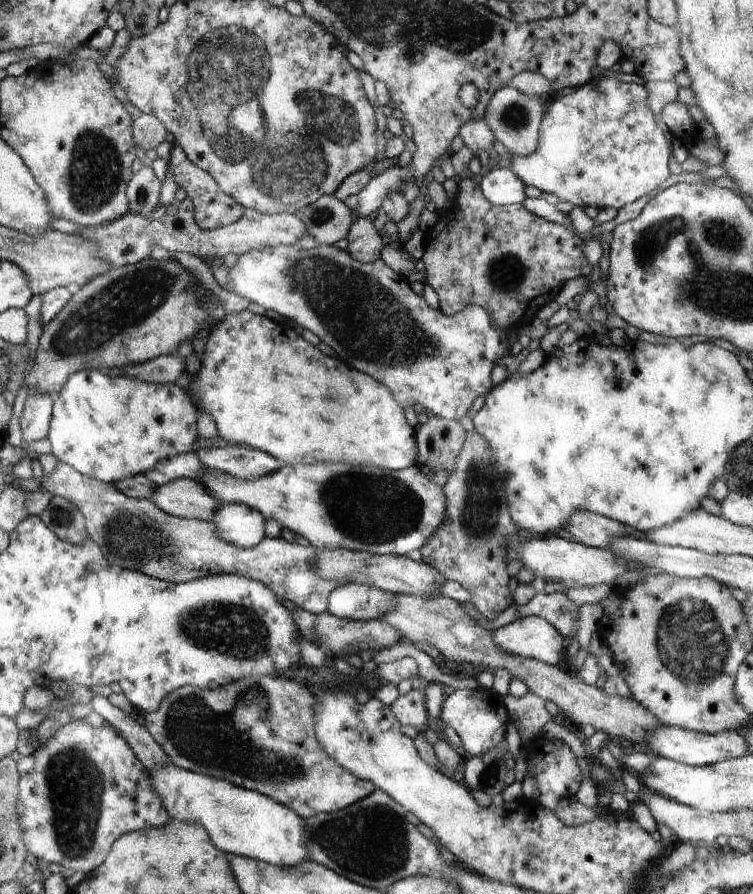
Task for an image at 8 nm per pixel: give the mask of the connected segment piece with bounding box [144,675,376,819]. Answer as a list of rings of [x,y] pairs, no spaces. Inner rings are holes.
[[[250,675],[248,678],[238,679],[225,687],[215,689],[201,689],[194,685],[181,686],[180,689],[173,690],[172,693],[164,698],[160,708],[156,709],[153,713],[146,713],[146,722],[144,722],[144,724],[145,728],[148,729],[150,734],[157,740],[157,743],[167,754],[170,762],[172,762],[174,766],[182,767],[184,770],[189,770],[193,773],[222,779],[234,783],[236,786],[250,789],[251,791],[258,791],[260,794],[273,798],[276,802],[290,807],[296,814],[301,815],[301,817],[305,819],[315,814],[335,813],[345,809],[347,806],[353,805],[355,802],[368,797],[376,788],[373,782],[359,779],[357,775],[352,774],[346,767],[343,767],[341,763],[330,758],[330,755],[322,748],[316,735],[317,715],[315,714],[315,707],[318,703],[317,698],[315,698],[312,692],[290,678]]]

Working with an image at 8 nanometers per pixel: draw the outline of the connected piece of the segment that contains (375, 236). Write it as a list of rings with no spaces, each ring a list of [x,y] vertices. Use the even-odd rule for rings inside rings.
[[[358,217],[347,237],[347,250],[361,263],[376,262],[381,258],[385,242],[368,217]]]

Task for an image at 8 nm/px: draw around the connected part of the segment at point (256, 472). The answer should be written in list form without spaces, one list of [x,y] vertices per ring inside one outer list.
[[[242,446],[202,448],[198,450],[197,455],[208,470],[225,472],[246,481],[258,480],[284,466],[282,460],[276,460],[260,450]]]

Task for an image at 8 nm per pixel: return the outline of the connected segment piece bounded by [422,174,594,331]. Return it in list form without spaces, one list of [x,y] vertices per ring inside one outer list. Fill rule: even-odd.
[[[469,174],[463,175],[450,209],[438,216],[433,229],[425,233],[424,241],[426,249],[422,260],[427,284],[436,291],[439,309],[445,315],[452,316],[460,313],[466,305],[480,305],[491,316],[493,325],[503,331],[517,328],[530,306],[539,309],[548,304],[566,281],[588,276],[594,270],[582,251],[586,243],[583,235],[574,228],[536,217],[523,204],[493,205],[486,200],[480,185],[474,183]]]

